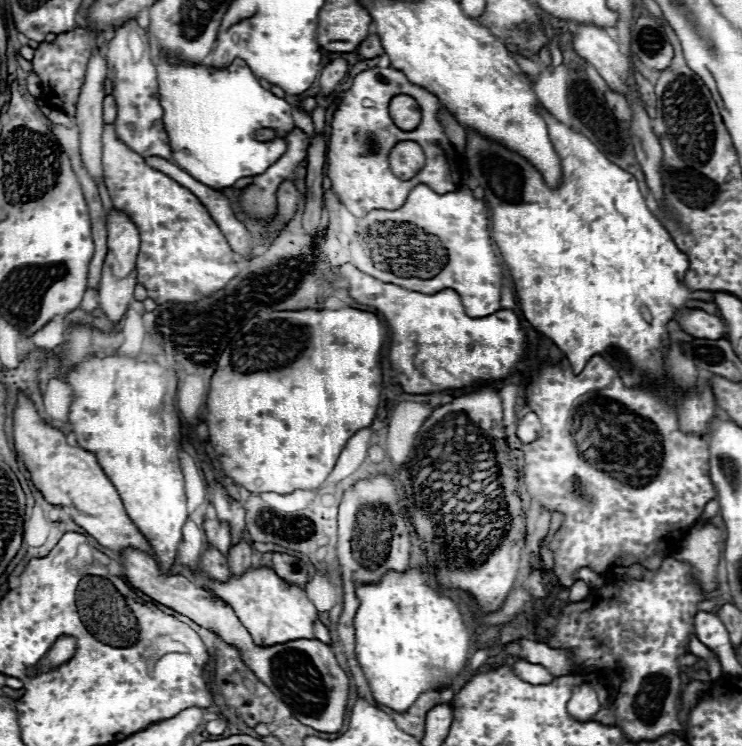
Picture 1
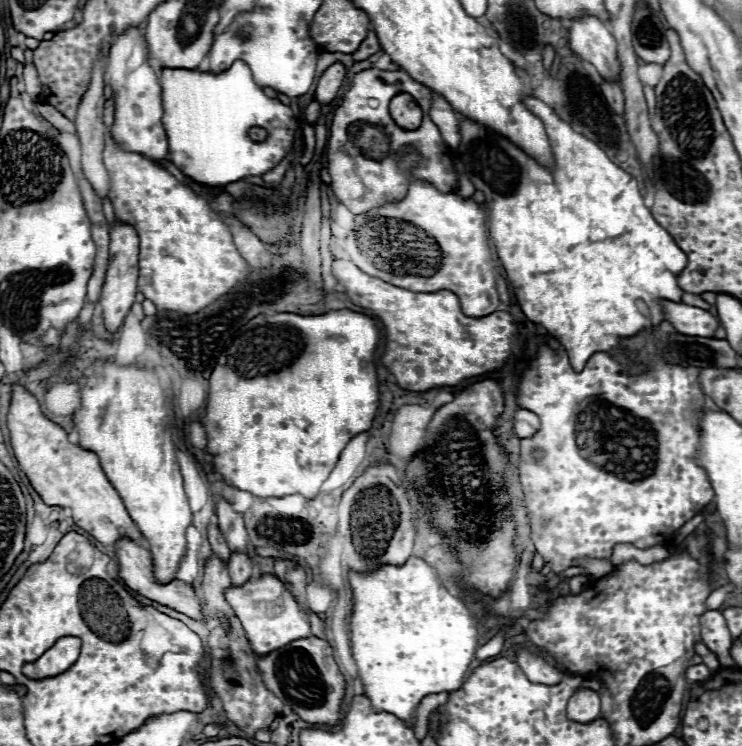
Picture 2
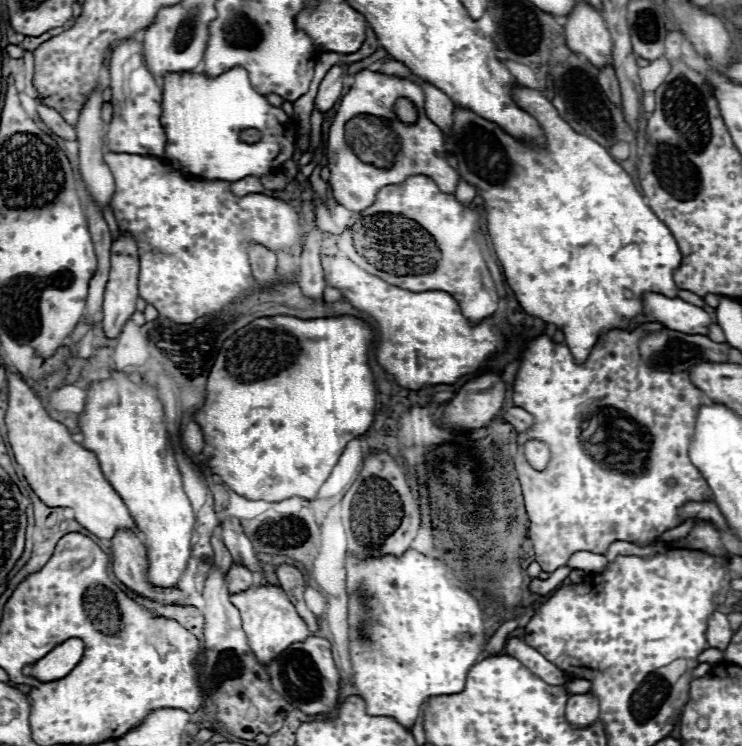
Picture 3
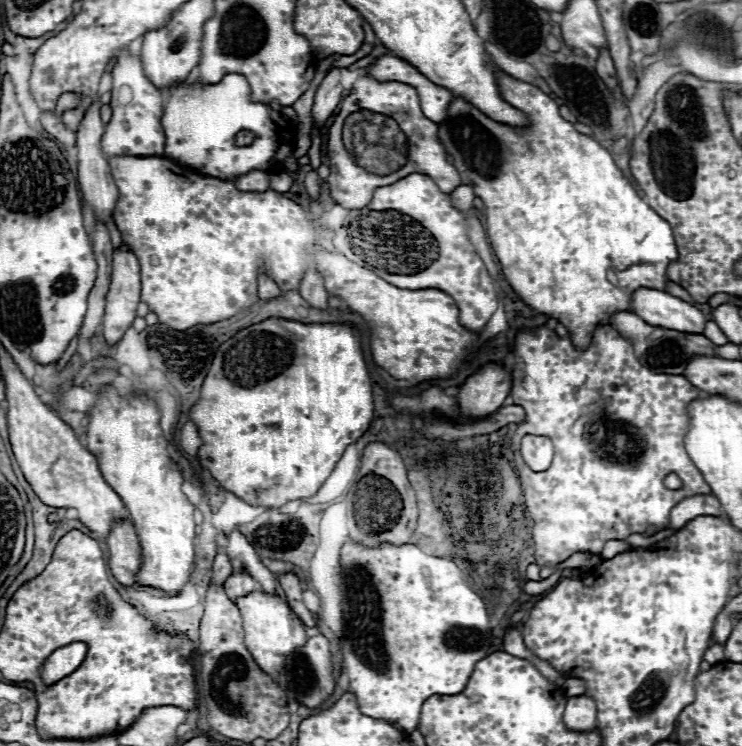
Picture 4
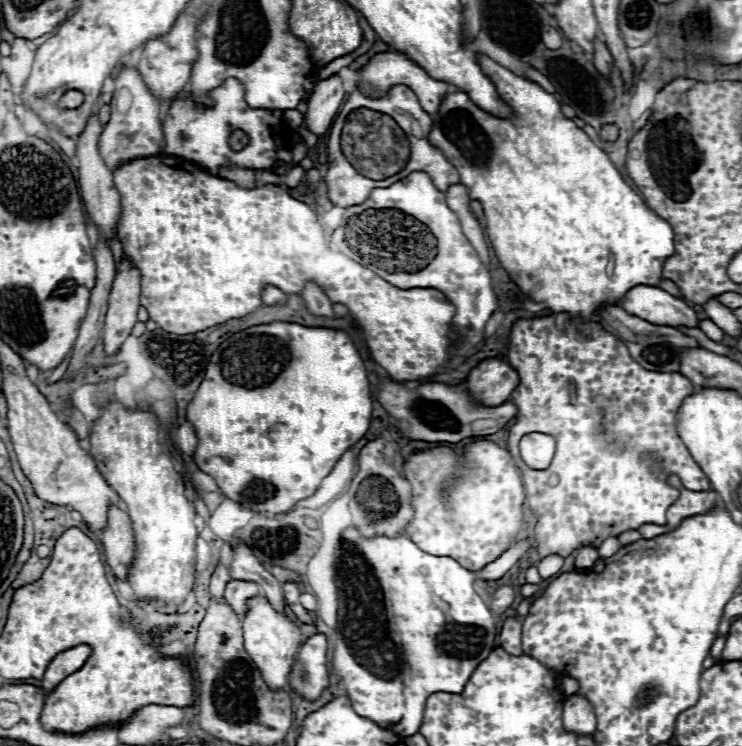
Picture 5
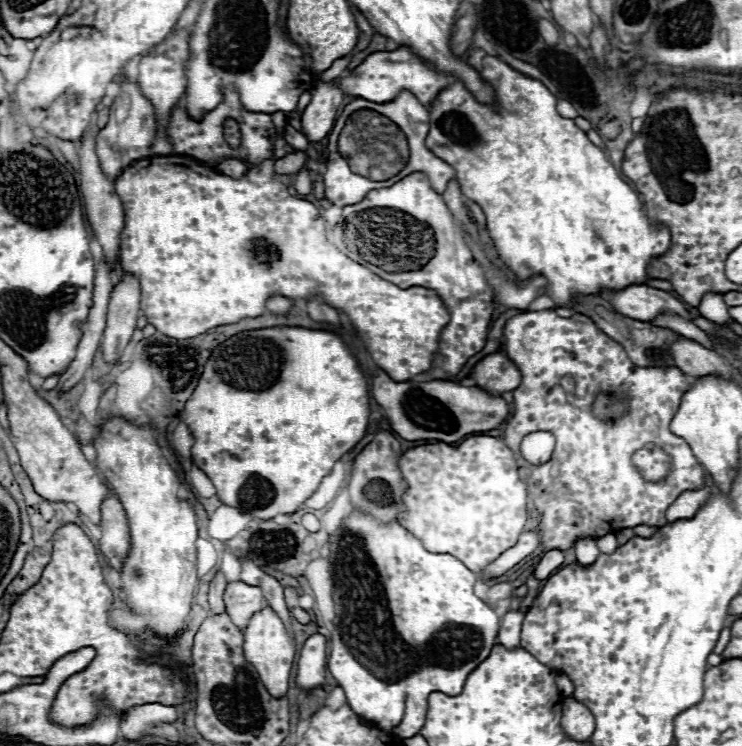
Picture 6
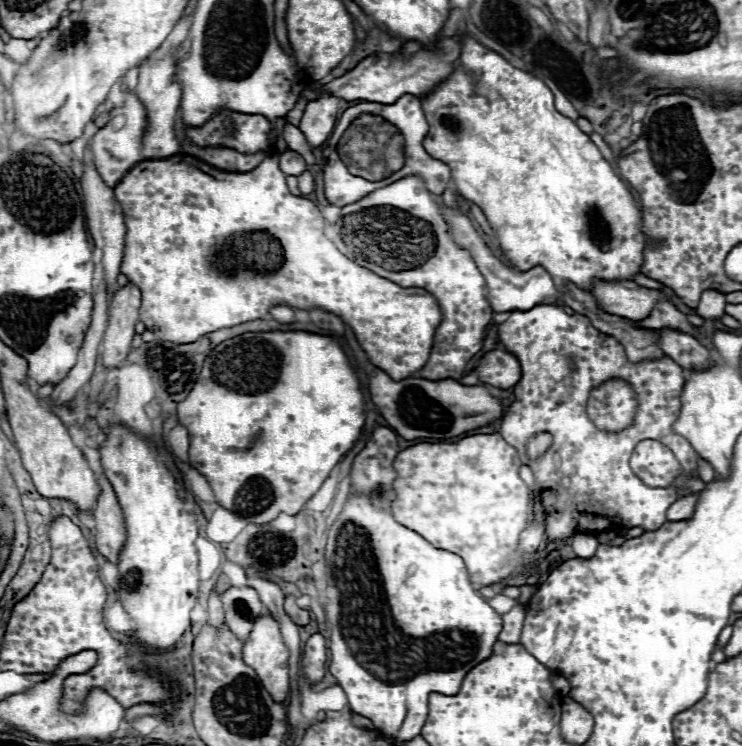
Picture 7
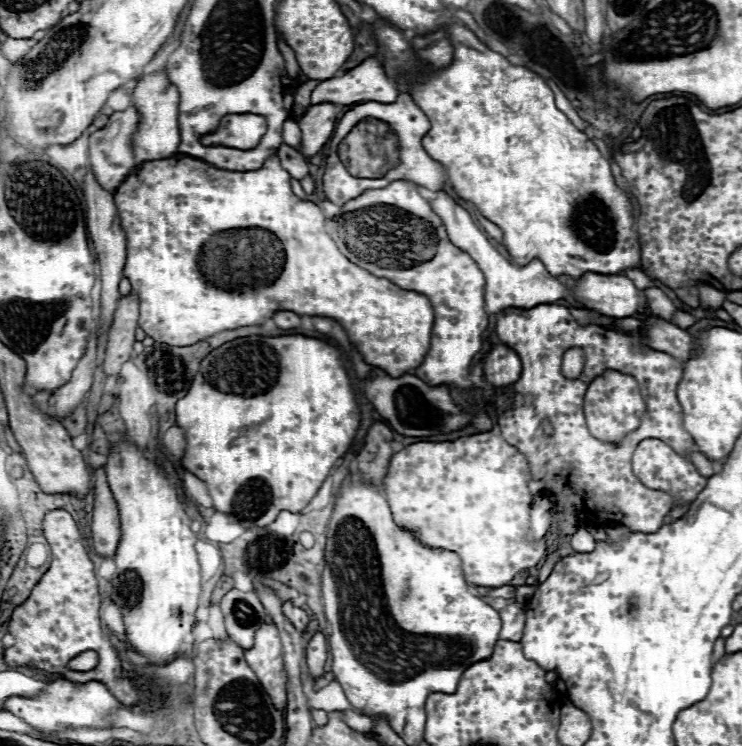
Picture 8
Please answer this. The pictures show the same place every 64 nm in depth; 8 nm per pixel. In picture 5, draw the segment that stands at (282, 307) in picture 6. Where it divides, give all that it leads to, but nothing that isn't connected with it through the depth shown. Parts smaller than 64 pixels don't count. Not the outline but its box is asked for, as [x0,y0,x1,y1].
[262,286,286,304]

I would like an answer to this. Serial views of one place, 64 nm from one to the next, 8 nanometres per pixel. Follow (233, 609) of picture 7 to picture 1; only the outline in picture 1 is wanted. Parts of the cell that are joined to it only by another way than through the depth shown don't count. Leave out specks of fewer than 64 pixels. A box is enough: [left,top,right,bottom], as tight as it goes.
[228,540,252,576]

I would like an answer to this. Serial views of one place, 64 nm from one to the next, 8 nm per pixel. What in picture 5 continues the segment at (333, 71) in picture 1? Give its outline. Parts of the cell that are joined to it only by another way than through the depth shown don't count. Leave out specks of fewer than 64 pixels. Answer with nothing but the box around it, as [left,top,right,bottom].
[304,74,344,136]

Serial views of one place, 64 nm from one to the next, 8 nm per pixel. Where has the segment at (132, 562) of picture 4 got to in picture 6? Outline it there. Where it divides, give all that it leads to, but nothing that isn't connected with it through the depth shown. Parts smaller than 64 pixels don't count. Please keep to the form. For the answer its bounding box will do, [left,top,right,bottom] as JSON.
[100,486,130,570]

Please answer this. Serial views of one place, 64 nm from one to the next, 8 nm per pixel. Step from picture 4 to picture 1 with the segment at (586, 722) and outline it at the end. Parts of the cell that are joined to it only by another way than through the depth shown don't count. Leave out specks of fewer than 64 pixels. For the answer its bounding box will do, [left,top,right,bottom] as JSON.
[568,684,600,720]

